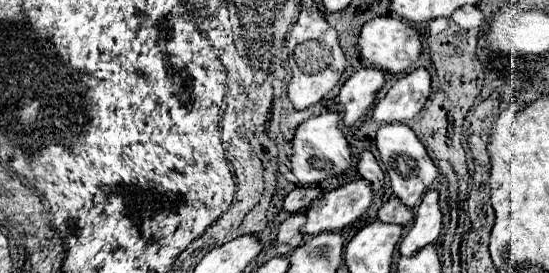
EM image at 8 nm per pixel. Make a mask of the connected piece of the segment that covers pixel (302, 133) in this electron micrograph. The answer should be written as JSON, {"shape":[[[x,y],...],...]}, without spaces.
{"shape":[[[320,113],[316,117],[310,117],[302,121],[292,137],[292,155],[290,155],[290,169],[298,177],[300,183],[310,185],[318,183],[322,179],[340,175],[350,165],[350,147],[344,137],[344,133],[338,129],[340,115],[338,113]]]}

